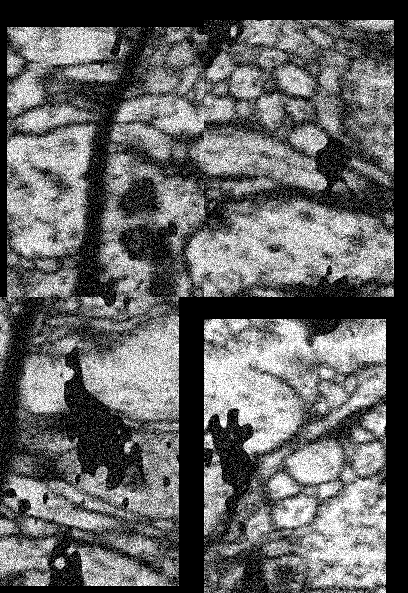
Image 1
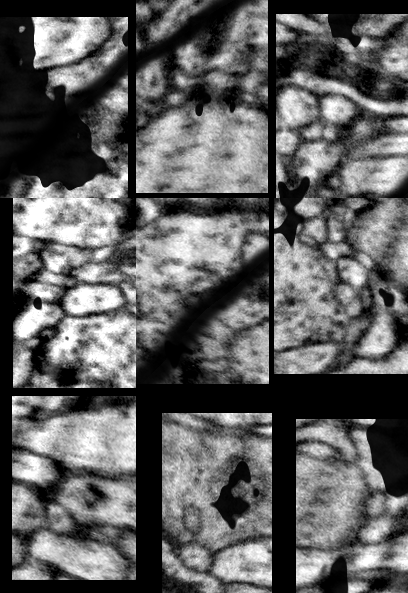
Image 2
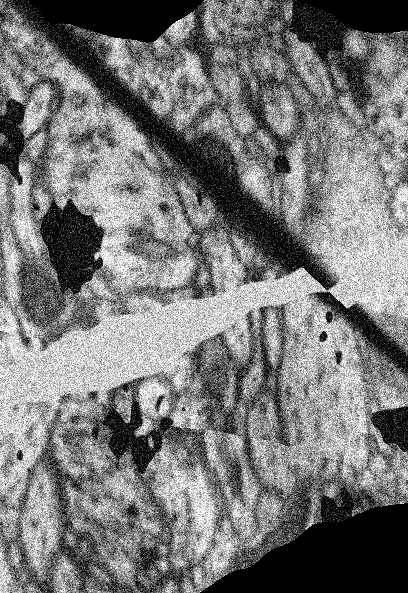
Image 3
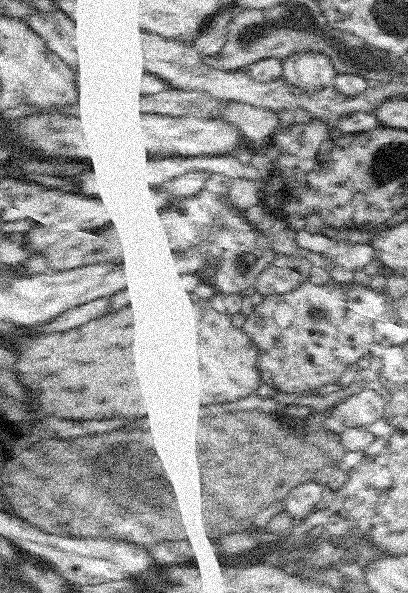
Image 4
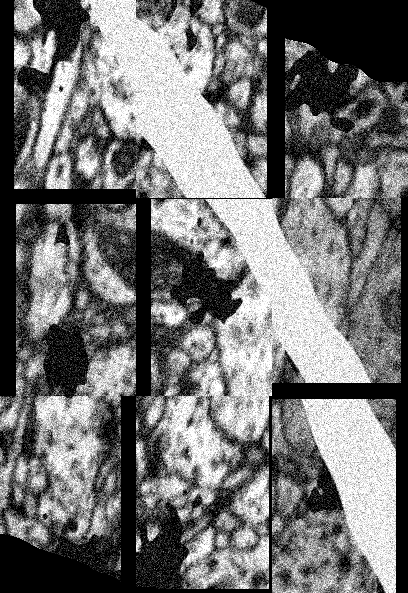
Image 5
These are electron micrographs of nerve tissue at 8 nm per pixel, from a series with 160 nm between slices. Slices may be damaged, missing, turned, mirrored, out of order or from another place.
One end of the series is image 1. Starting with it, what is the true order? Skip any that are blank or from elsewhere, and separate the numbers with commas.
1, 5, 2, 4, 3

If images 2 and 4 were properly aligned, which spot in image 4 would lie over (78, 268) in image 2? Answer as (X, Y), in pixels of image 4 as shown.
(405, 68)

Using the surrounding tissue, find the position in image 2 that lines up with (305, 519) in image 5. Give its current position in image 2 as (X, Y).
(312, 258)

